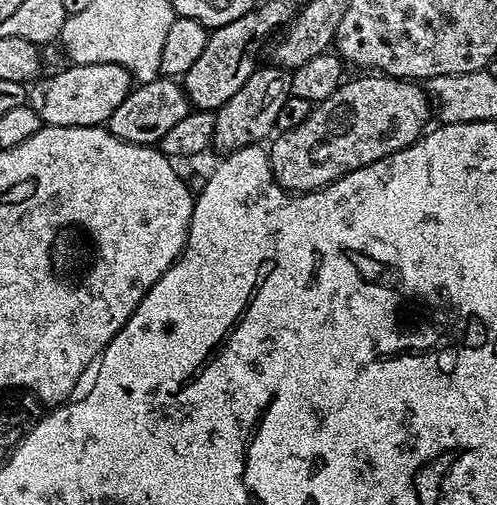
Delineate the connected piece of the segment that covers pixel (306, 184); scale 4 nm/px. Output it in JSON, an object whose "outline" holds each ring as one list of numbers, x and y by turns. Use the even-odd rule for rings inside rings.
{"outline":[[360,74,357,80,345,79,330,98,311,109,312,113,301,124,293,126,289,132,277,135,271,141,268,161,272,163,272,173,276,181,288,189,289,193,314,192,342,178,347,172,364,168,370,162,378,162,420,139,425,131,428,116,430,120,430,97,419,83,398,80,383,74]]}

